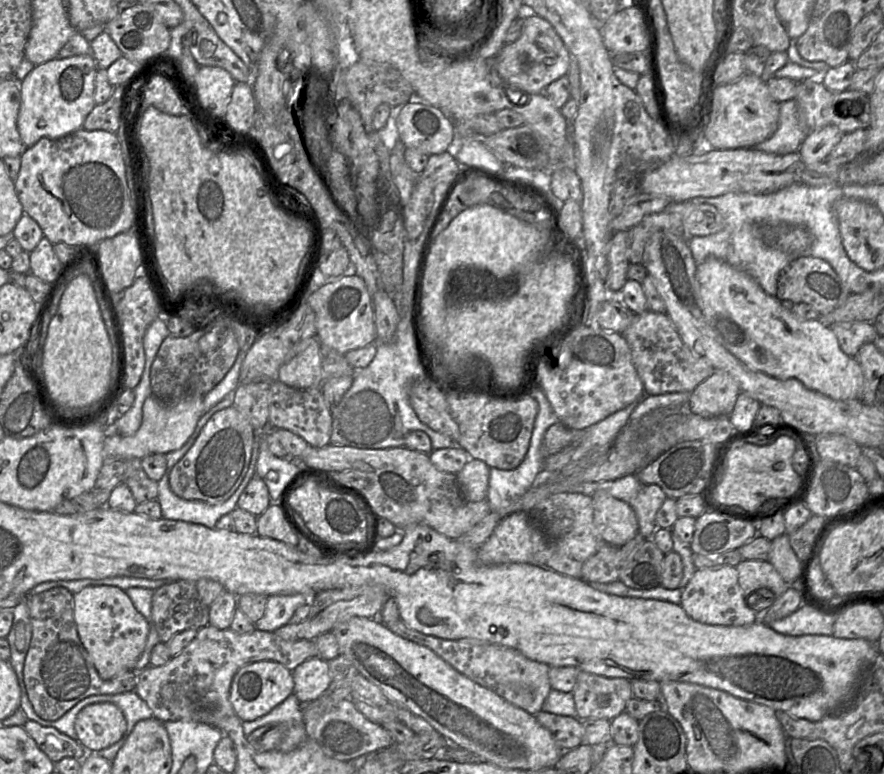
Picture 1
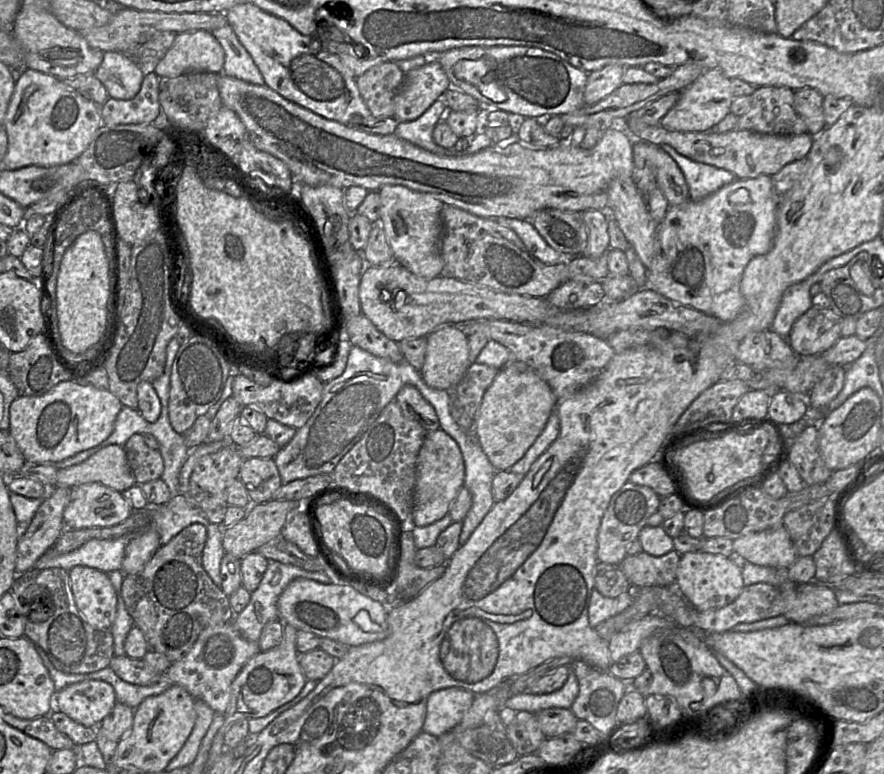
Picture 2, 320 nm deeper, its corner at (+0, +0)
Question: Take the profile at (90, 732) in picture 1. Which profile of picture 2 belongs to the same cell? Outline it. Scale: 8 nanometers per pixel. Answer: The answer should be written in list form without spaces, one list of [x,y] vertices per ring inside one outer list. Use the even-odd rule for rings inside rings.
[[[101,680],[70,684],[54,697],[57,710],[81,725],[95,729],[112,711],[116,702],[112,685]]]

